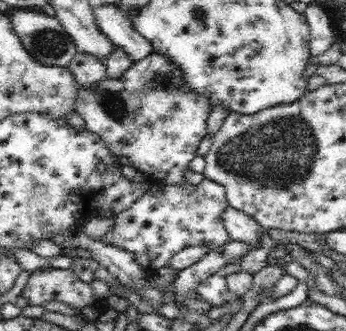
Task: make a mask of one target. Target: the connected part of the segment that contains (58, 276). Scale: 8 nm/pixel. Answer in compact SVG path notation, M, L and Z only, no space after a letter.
M69 268L42 270L32 272L21 295L28 299L28 303L35 305L40 305L43 300L57 299L82 309L97 305L95 301L98 299L89 286L89 282L77 279Z

